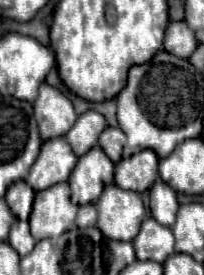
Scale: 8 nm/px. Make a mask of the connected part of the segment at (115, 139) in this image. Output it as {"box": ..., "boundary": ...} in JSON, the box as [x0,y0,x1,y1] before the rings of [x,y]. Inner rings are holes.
{"box":[99,128,125,164],"boundary":[[[105,128],[105,132],[101,132],[99,136],[99,146],[115,164],[121,160],[123,144],[125,144],[125,134],[121,128]]]}

